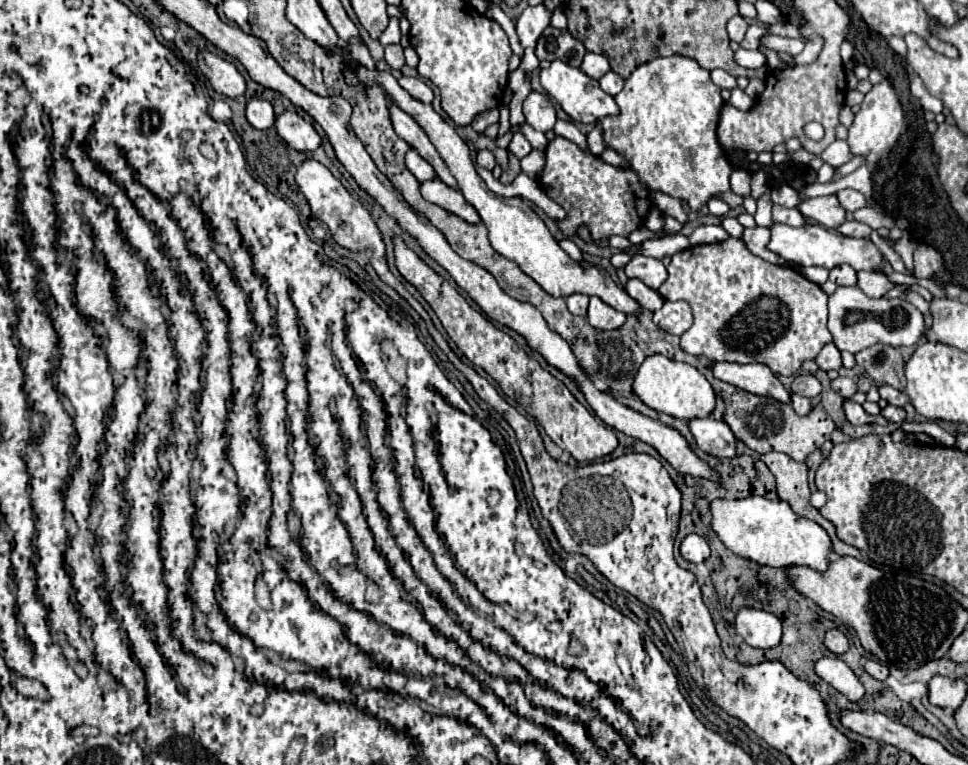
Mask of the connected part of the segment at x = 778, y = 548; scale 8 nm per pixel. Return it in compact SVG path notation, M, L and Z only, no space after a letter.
M766 497L746 499L718 499L710 505L714 521L712 527L720 541L740 557L770 567L808 565L816 571L826 571L830 565L832 541L824 527L816 521L800 517L786 501L772 501Z

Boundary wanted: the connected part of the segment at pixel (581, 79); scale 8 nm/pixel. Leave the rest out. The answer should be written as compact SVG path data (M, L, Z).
M552 61L550 67L542 69L540 73L540 83L544 87L544 91L554 97L560 107L574 119L574 121L580 121L580 123L596 123L600 117L606 117L606 115L616 115L618 113L618 105L614 101L612 95L604 93L598 85L596 79L590 79L586 73L582 73L580 69L576 67L570 67L562 61Z

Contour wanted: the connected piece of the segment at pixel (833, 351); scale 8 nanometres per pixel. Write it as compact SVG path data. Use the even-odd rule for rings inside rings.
M828 343L822 347L822 351L816 357L816 363L820 369L830 371L830 369L840 369L842 367L842 359L840 359L840 351L834 343Z

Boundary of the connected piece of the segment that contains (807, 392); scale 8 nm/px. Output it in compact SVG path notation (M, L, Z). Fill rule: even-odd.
M806 373L806 375L796 375L794 381L792 381L792 385L790 385L790 391L792 391L792 393L802 395L802 397L806 397L806 399L816 397L816 395L820 393L820 389L822 389L820 381L818 381L814 375L810 375L810 373Z

